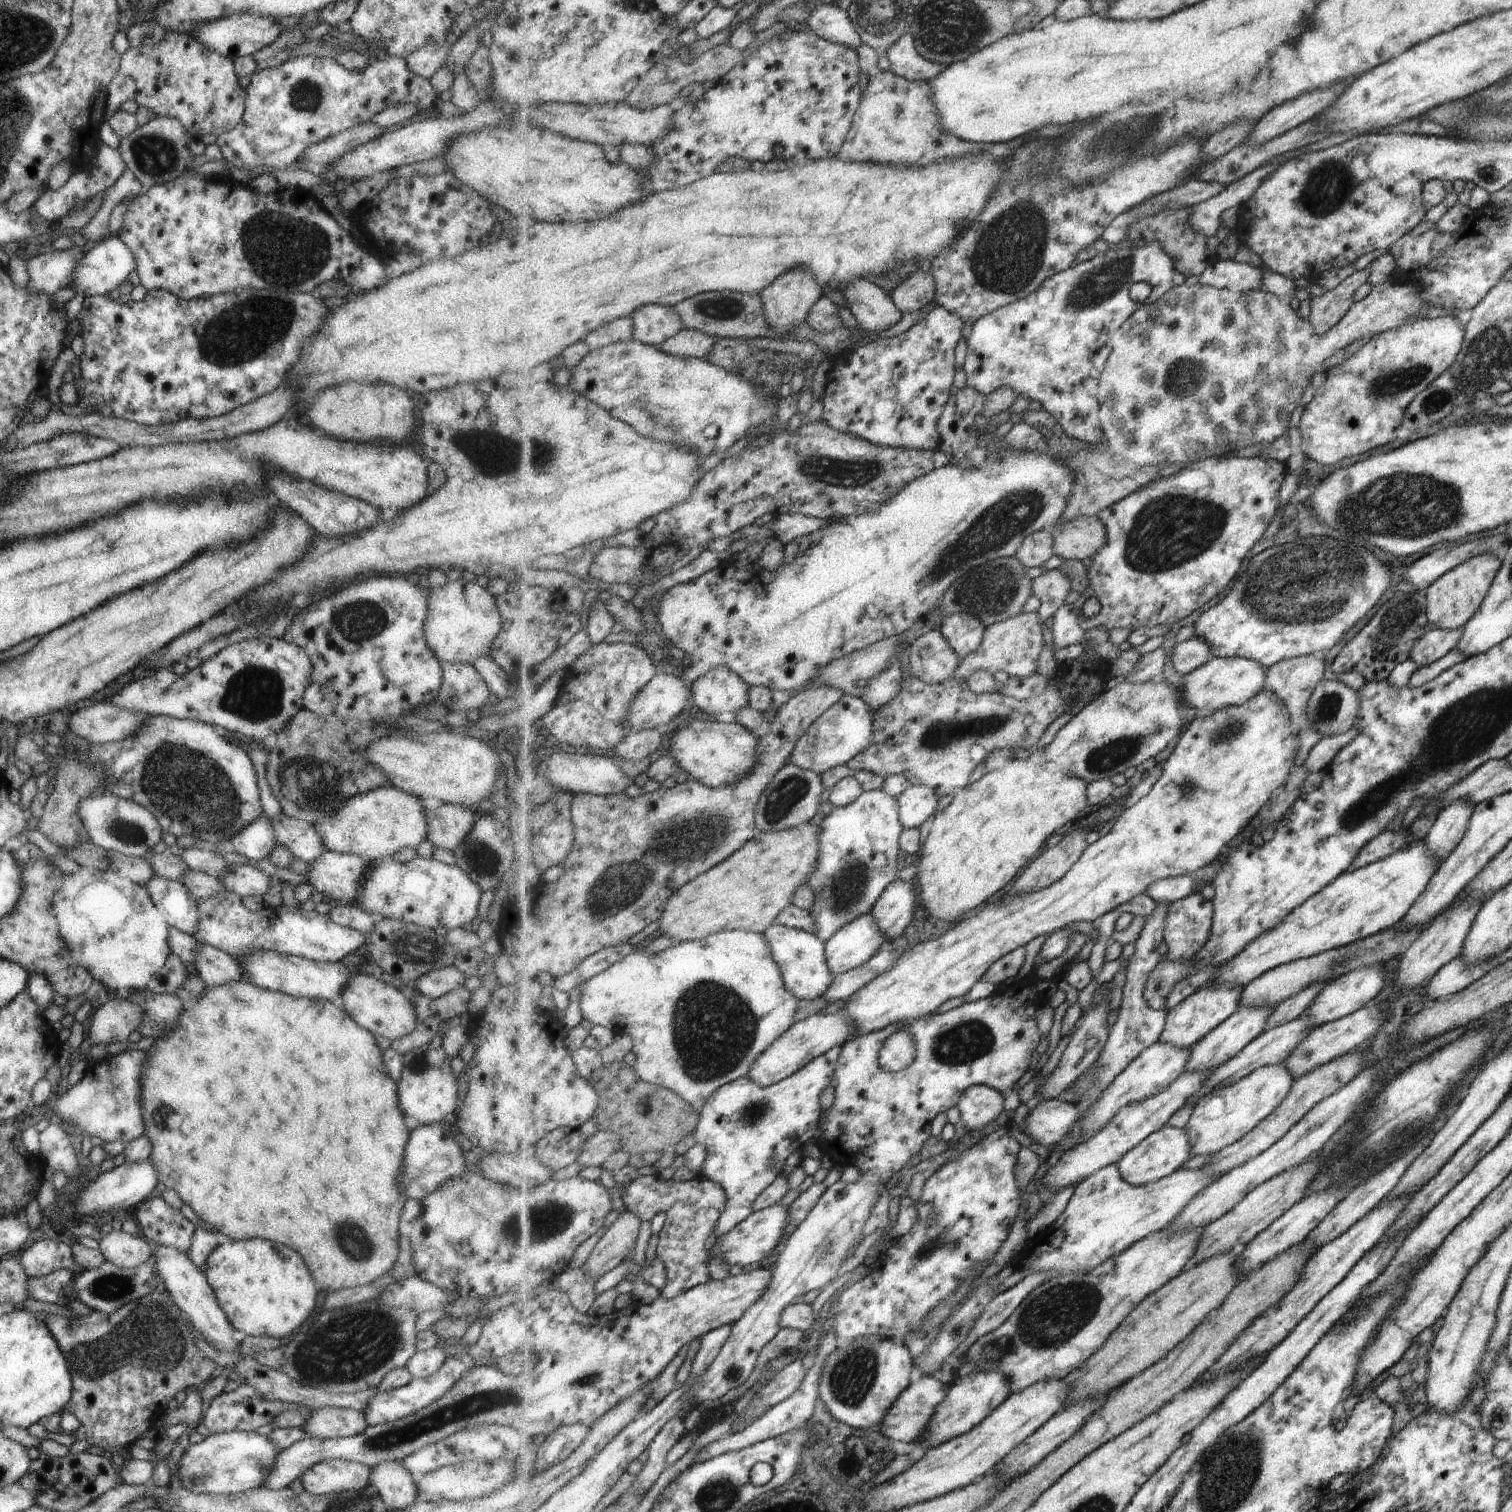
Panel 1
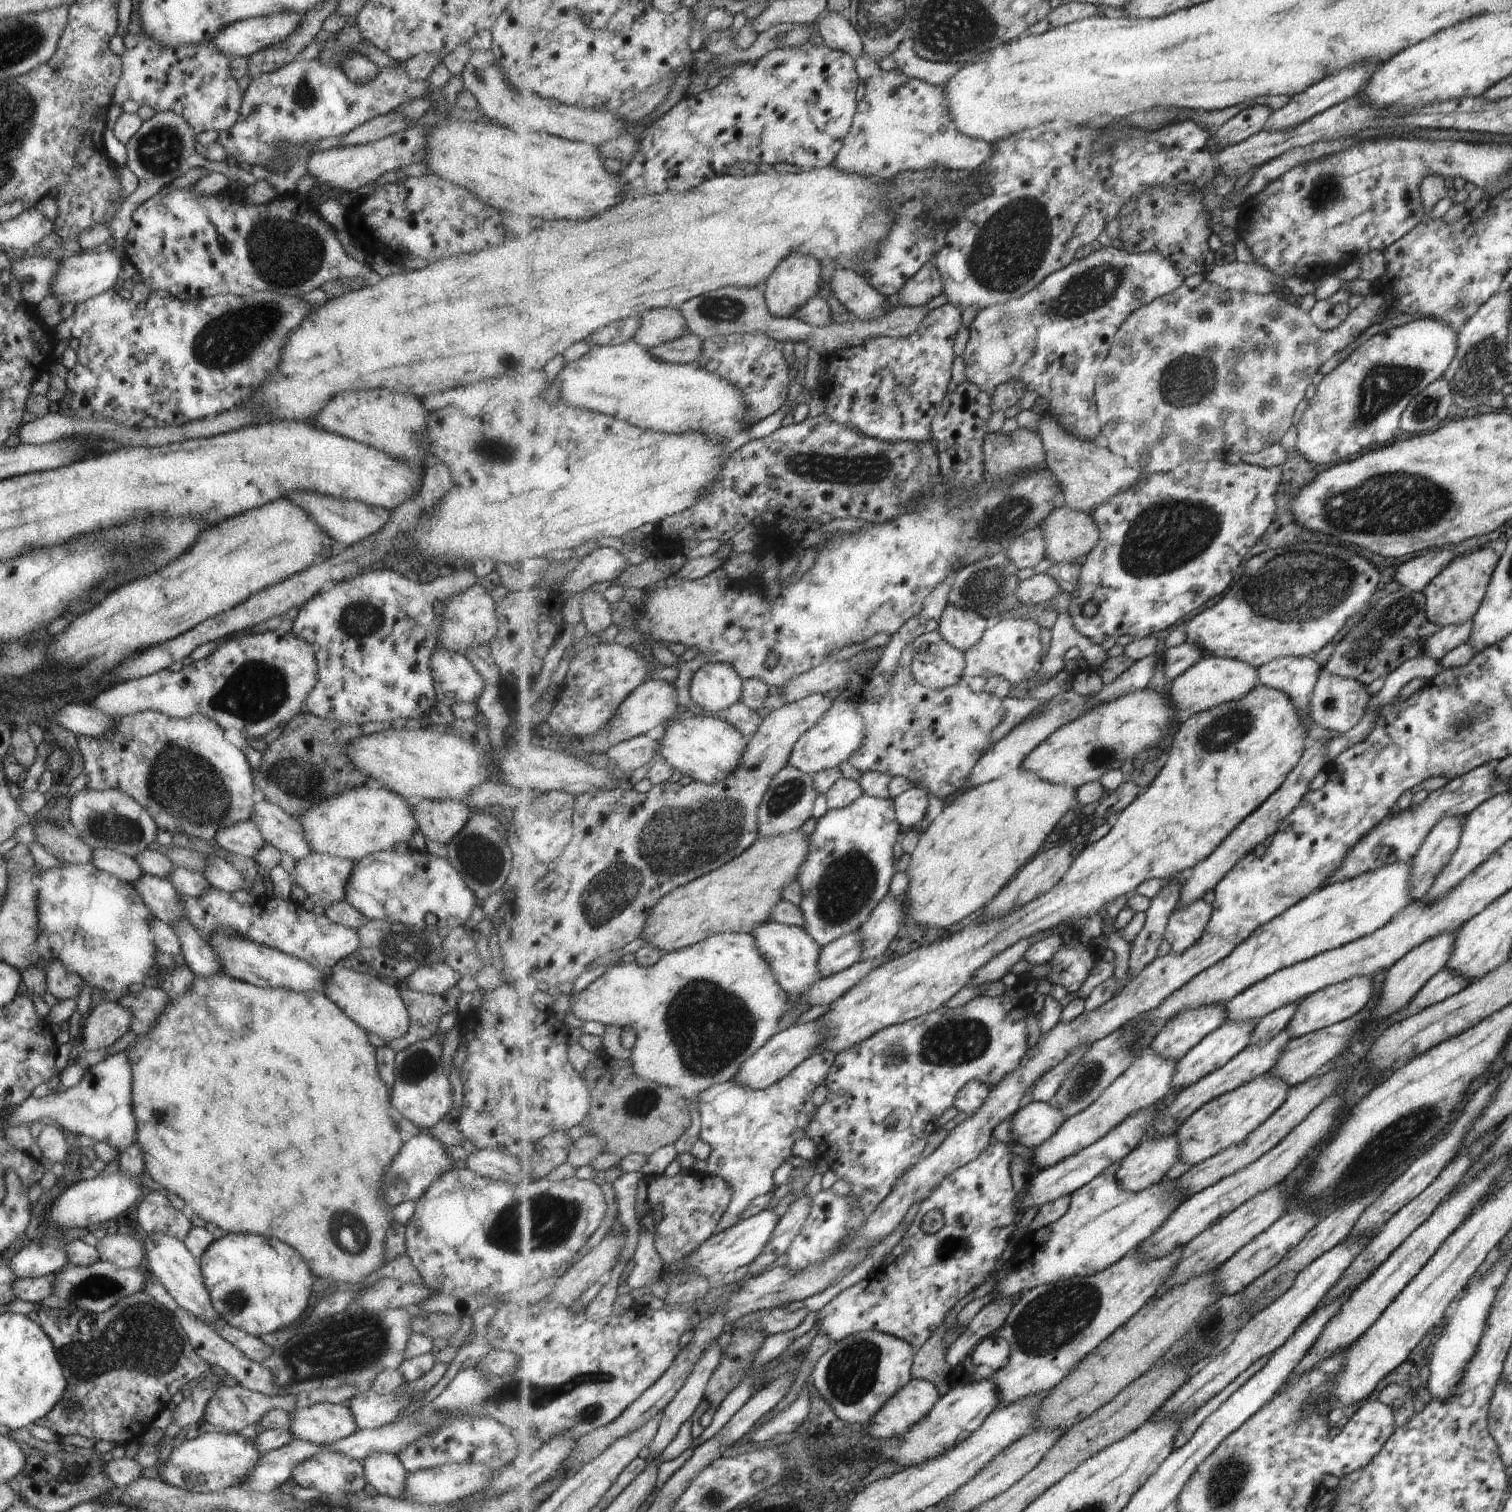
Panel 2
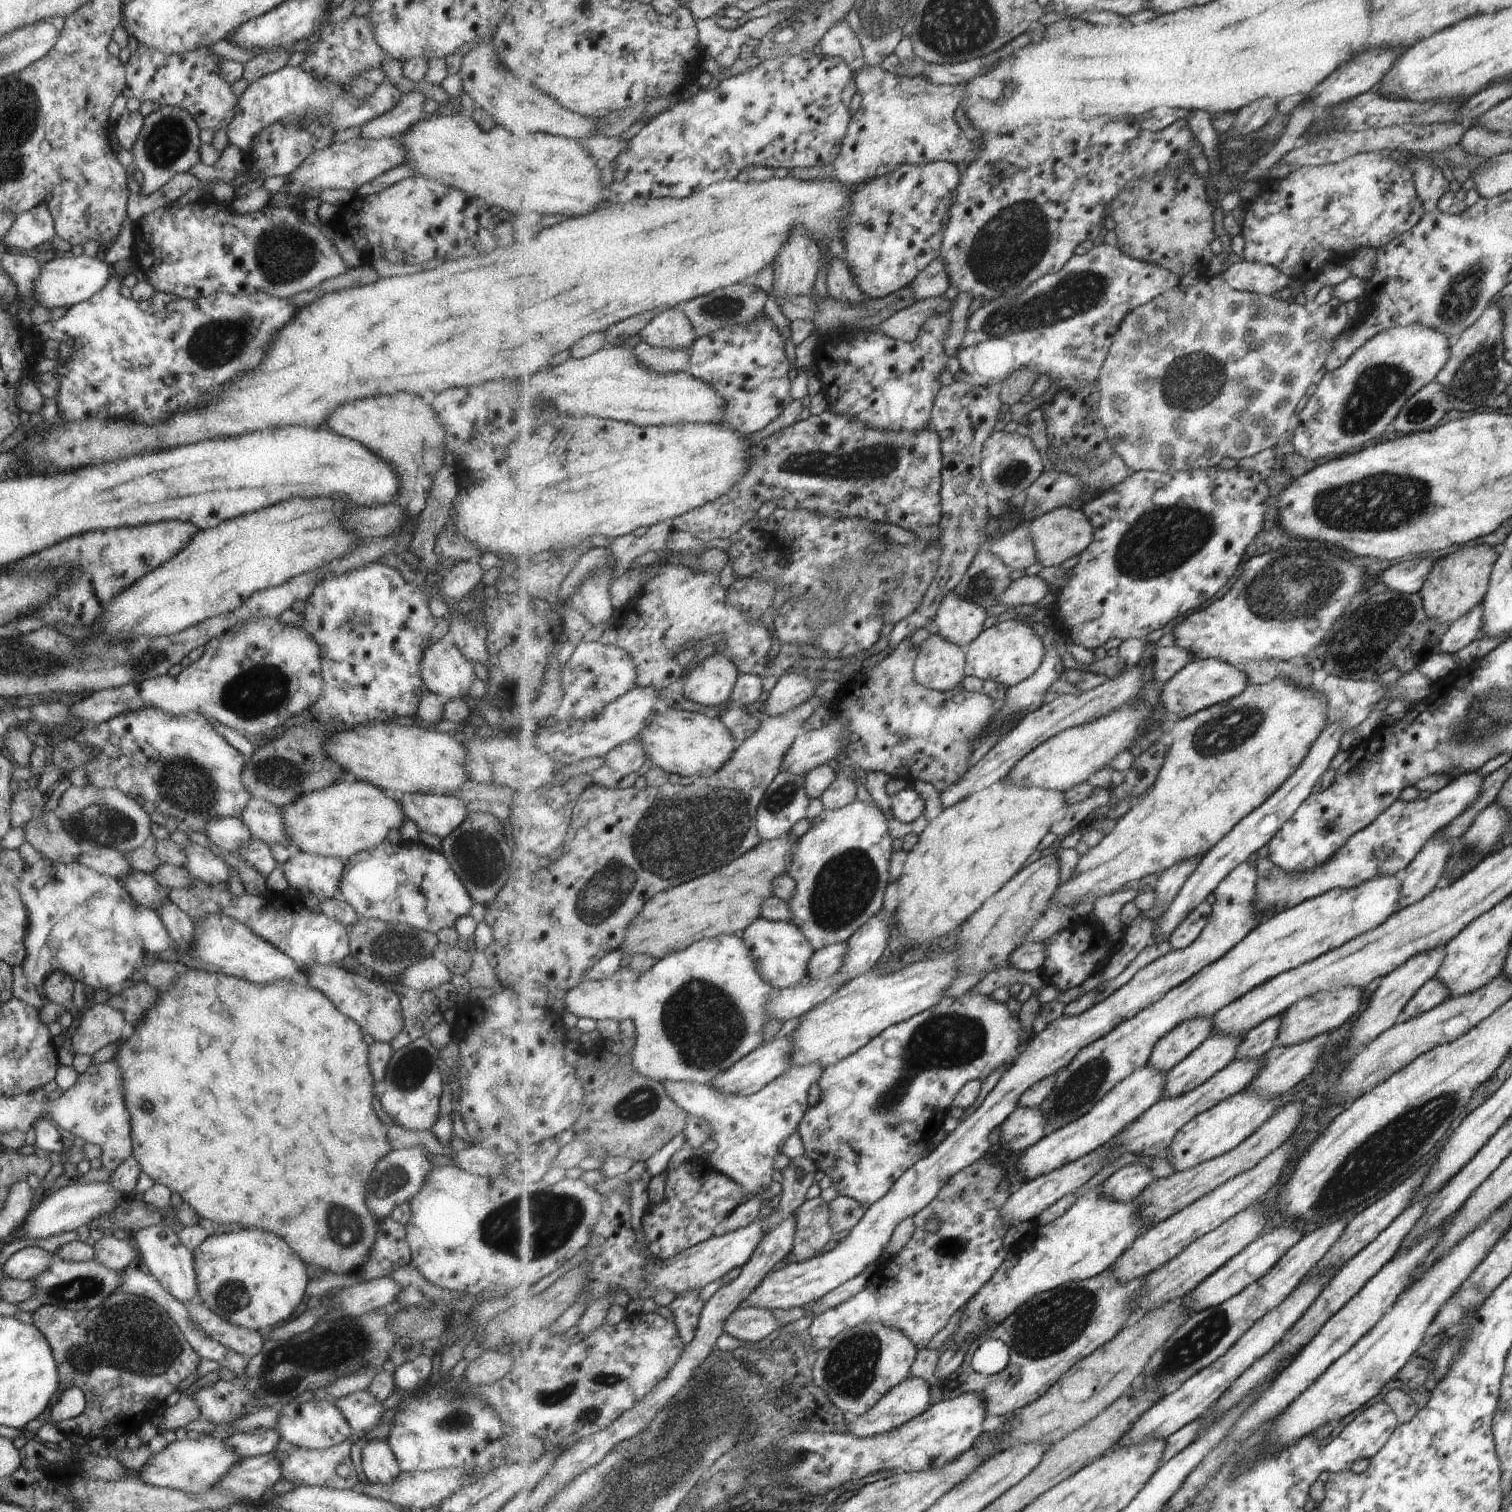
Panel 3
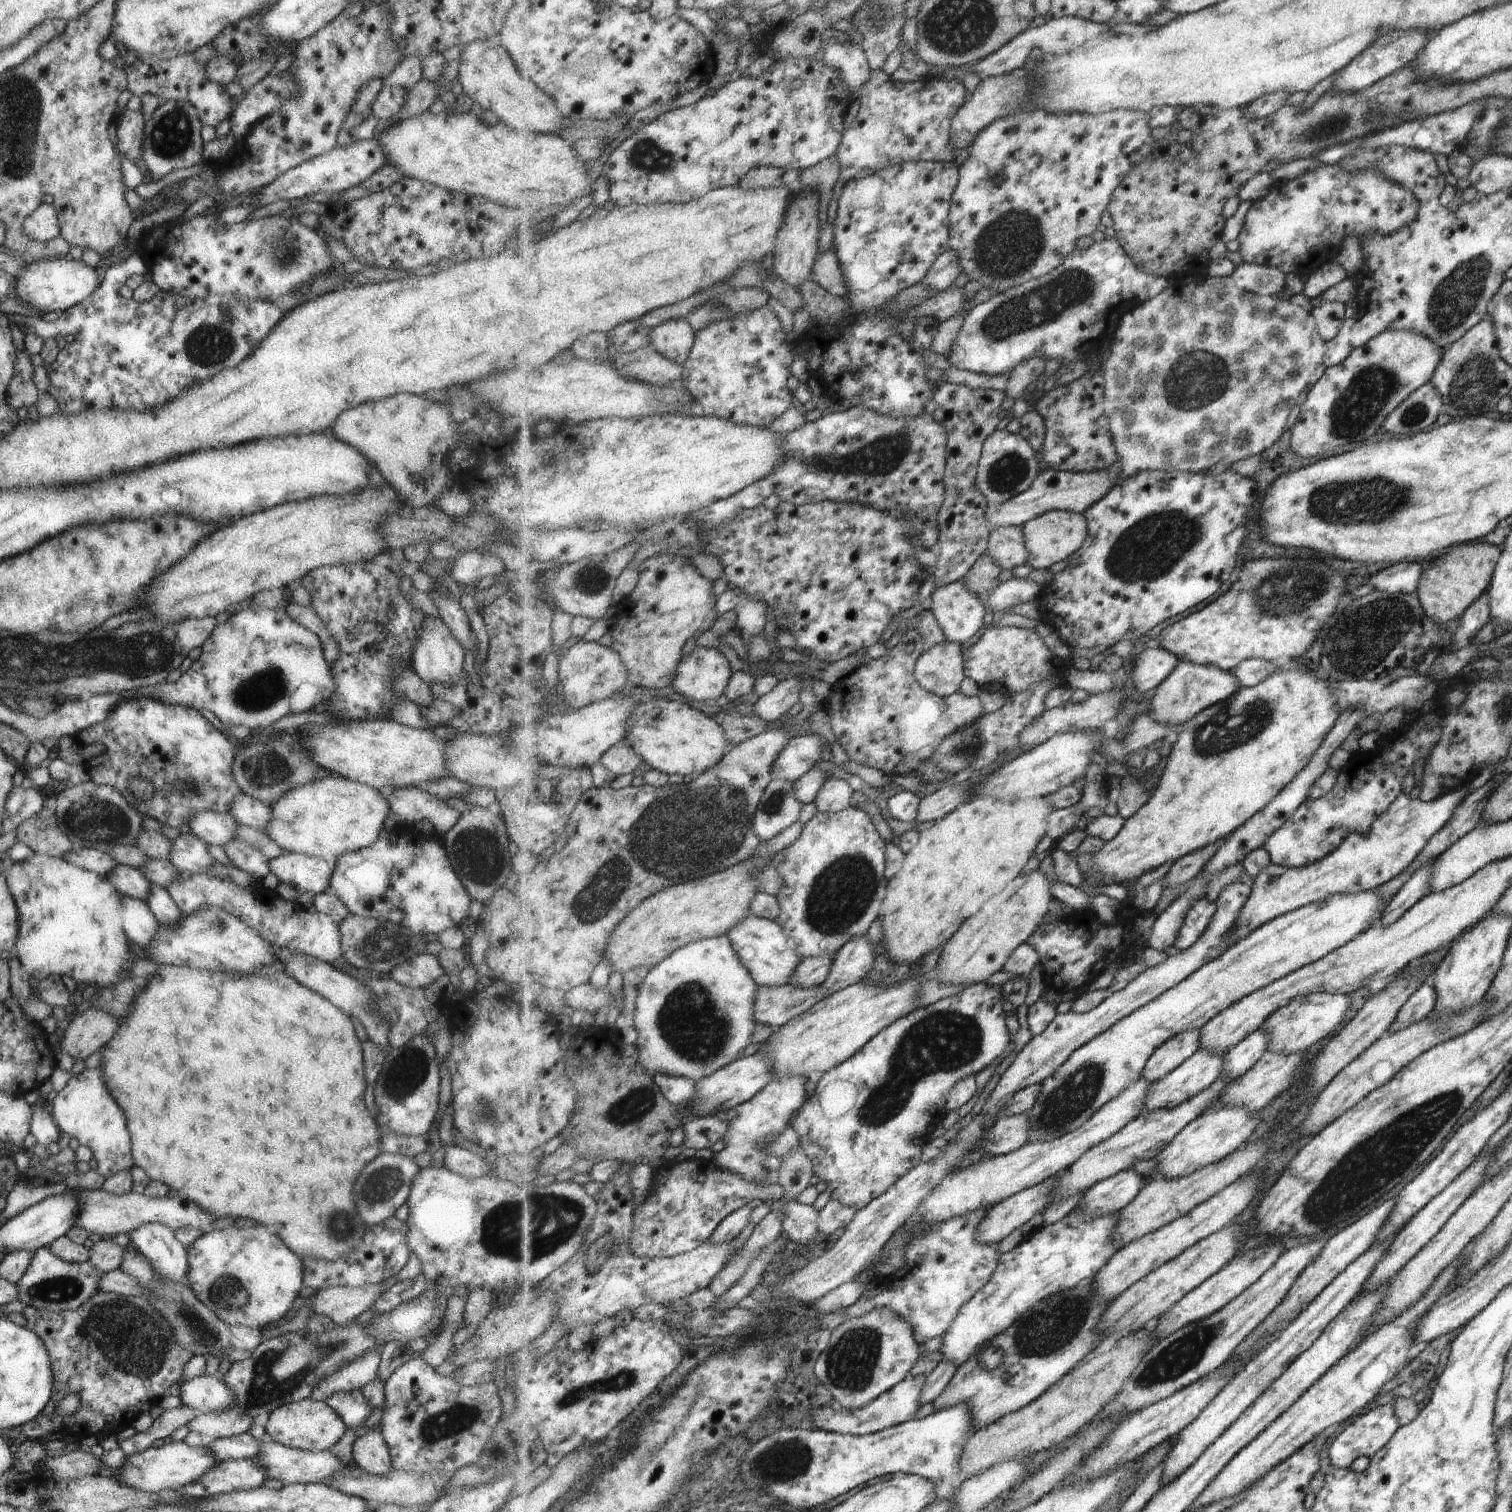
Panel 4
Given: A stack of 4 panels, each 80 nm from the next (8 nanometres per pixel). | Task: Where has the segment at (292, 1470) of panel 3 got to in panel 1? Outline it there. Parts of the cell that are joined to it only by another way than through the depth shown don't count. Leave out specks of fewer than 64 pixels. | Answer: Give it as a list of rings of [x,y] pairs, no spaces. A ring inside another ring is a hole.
[[[331,1459],[318,1462],[300,1475],[303,1490],[314,1495],[336,1494],[341,1491],[363,1489],[368,1482],[370,1468],[355,1461]]]

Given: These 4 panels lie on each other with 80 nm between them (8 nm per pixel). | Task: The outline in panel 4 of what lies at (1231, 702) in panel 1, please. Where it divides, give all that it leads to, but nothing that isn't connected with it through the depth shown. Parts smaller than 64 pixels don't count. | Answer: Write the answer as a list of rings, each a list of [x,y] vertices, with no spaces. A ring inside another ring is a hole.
[[[1181,661],[1175,670],[1156,688],[1150,702],[1153,718],[1164,725],[1181,725],[1193,720],[1200,712],[1233,696],[1241,688],[1241,683],[1231,671],[1218,666],[1203,666]]]

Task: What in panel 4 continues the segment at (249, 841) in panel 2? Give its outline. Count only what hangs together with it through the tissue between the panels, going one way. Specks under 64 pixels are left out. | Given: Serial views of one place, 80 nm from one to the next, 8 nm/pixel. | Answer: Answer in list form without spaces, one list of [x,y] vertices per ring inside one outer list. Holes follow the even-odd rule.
[[[212,810],[197,811],[186,820],[190,833],[206,845],[222,846],[229,839],[233,839],[236,824],[229,813],[218,813]]]

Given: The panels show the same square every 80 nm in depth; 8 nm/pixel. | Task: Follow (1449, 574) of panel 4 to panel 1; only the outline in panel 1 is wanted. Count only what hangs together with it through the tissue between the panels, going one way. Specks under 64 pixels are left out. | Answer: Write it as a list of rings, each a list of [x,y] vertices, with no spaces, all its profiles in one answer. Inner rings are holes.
[[[1483,553],[1451,567],[1445,574],[1438,576],[1422,591],[1426,598],[1425,616],[1433,629],[1463,628],[1479,608],[1483,597],[1489,590],[1492,578],[1499,568],[1500,561],[1489,553]]]

